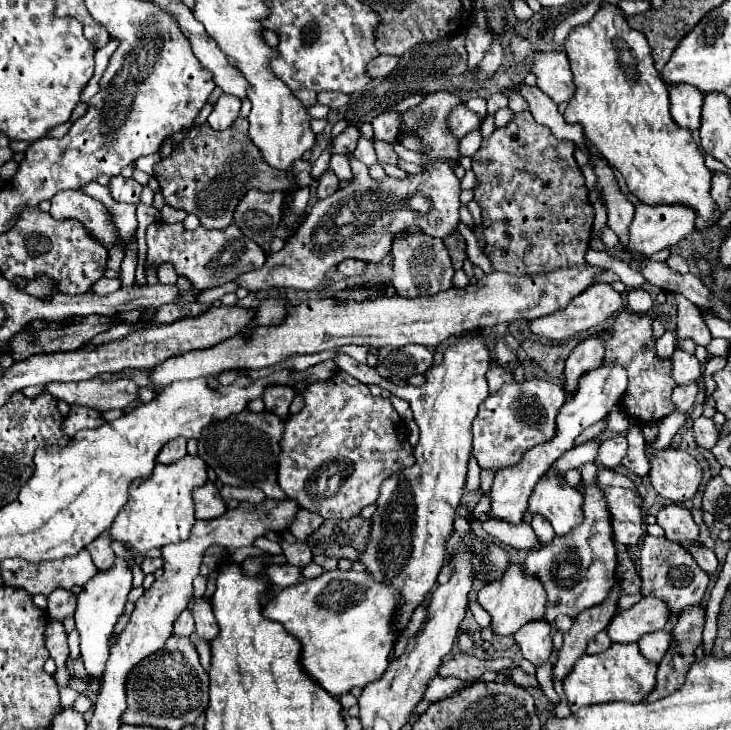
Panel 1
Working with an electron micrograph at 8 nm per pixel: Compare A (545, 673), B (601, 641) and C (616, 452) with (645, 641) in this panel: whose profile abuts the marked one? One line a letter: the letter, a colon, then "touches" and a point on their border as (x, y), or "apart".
A: apart
B: apart
C: apart

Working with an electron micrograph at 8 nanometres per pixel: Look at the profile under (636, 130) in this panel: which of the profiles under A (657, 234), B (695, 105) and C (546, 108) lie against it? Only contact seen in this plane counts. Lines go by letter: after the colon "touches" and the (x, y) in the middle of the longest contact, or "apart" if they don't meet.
A: touches (675, 204)
B: touches (671, 113)
C: touches (574, 123)

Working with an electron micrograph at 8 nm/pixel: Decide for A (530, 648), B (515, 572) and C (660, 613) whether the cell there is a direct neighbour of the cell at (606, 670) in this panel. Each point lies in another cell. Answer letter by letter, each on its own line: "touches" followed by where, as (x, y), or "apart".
A: apart
B: apart
C: touches (625, 642)

